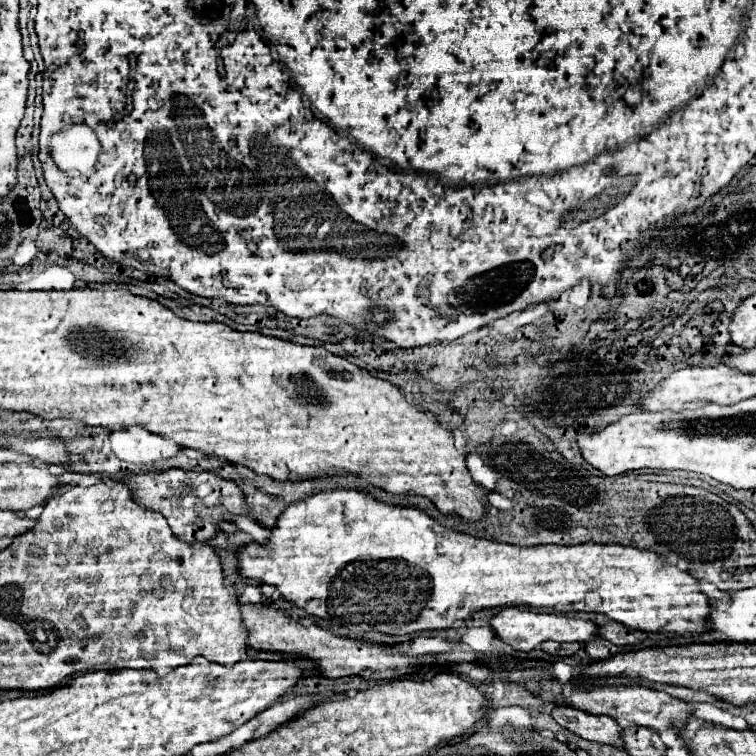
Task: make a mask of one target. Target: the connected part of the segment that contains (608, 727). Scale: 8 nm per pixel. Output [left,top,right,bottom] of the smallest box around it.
[550,705,622,745]

